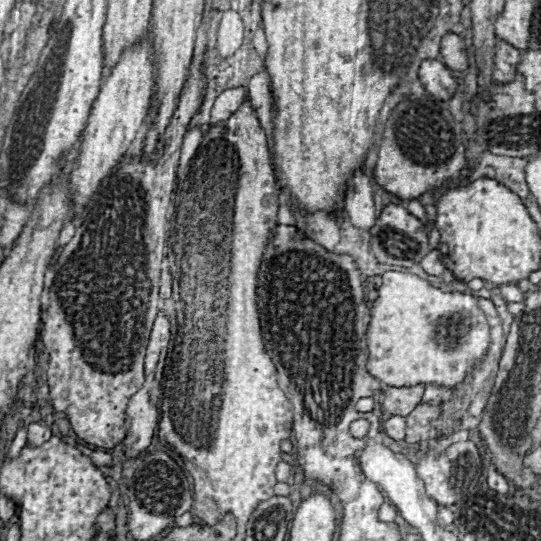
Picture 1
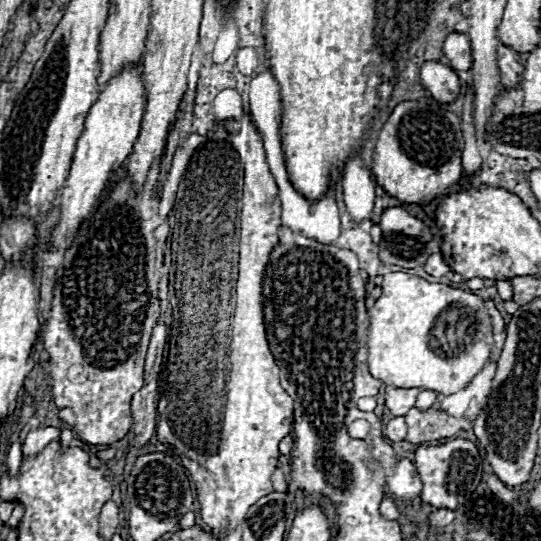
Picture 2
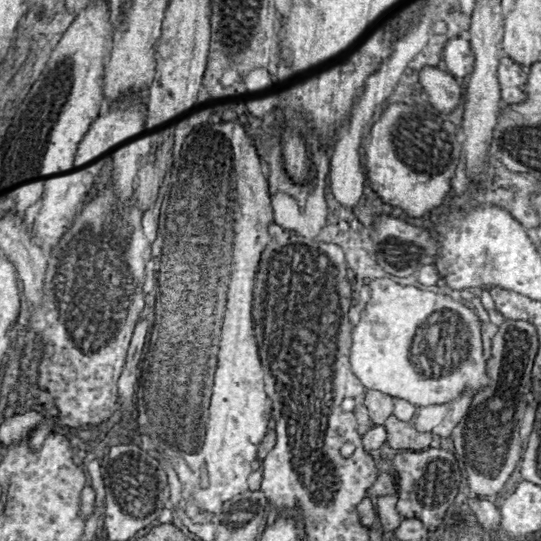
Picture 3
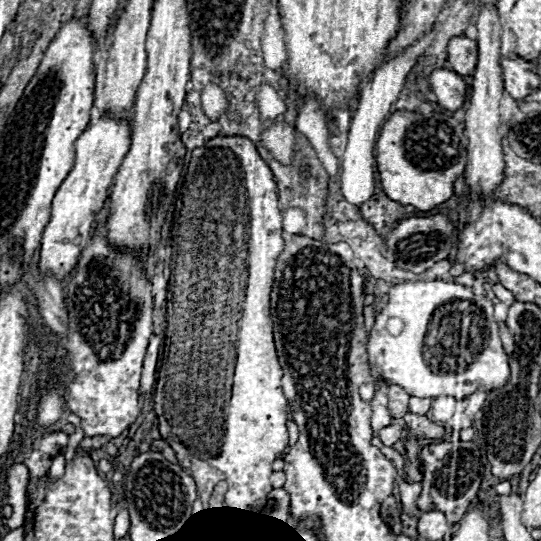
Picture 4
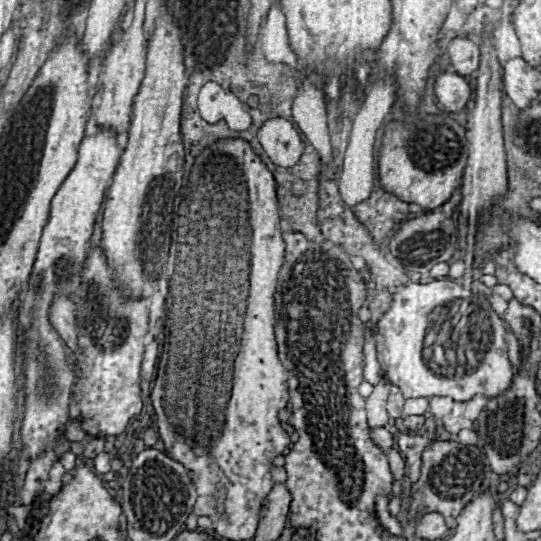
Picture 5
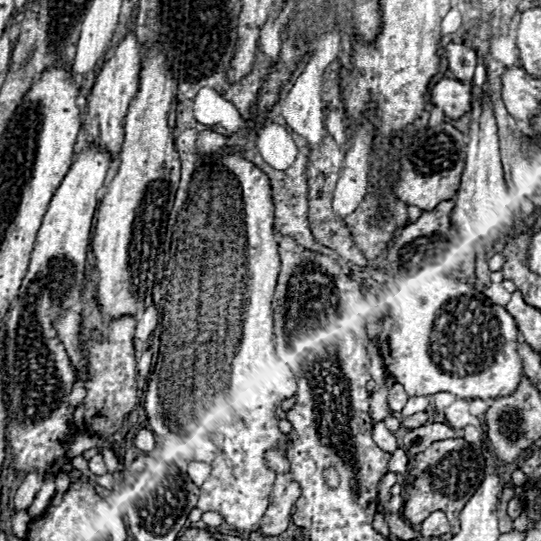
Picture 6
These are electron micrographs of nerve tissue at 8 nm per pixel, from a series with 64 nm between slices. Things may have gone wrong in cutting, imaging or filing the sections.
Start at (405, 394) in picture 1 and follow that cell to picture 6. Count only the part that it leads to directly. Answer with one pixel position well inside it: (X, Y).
(398, 398)

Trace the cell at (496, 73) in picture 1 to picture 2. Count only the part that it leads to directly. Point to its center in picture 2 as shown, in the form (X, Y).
(511, 63)

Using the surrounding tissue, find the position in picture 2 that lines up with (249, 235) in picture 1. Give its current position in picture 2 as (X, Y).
(249, 235)

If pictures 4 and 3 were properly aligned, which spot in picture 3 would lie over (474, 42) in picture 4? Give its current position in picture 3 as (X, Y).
(473, 48)

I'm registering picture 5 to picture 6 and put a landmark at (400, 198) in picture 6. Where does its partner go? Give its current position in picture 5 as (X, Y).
(405, 194)

